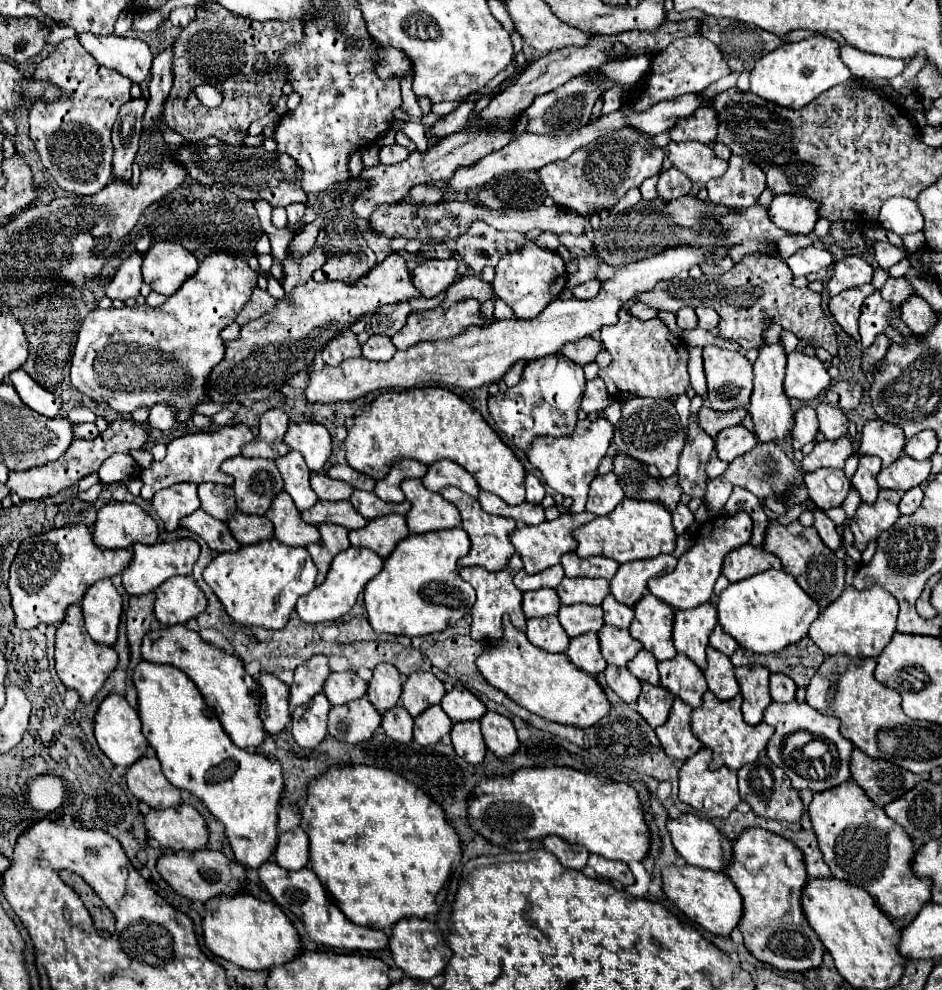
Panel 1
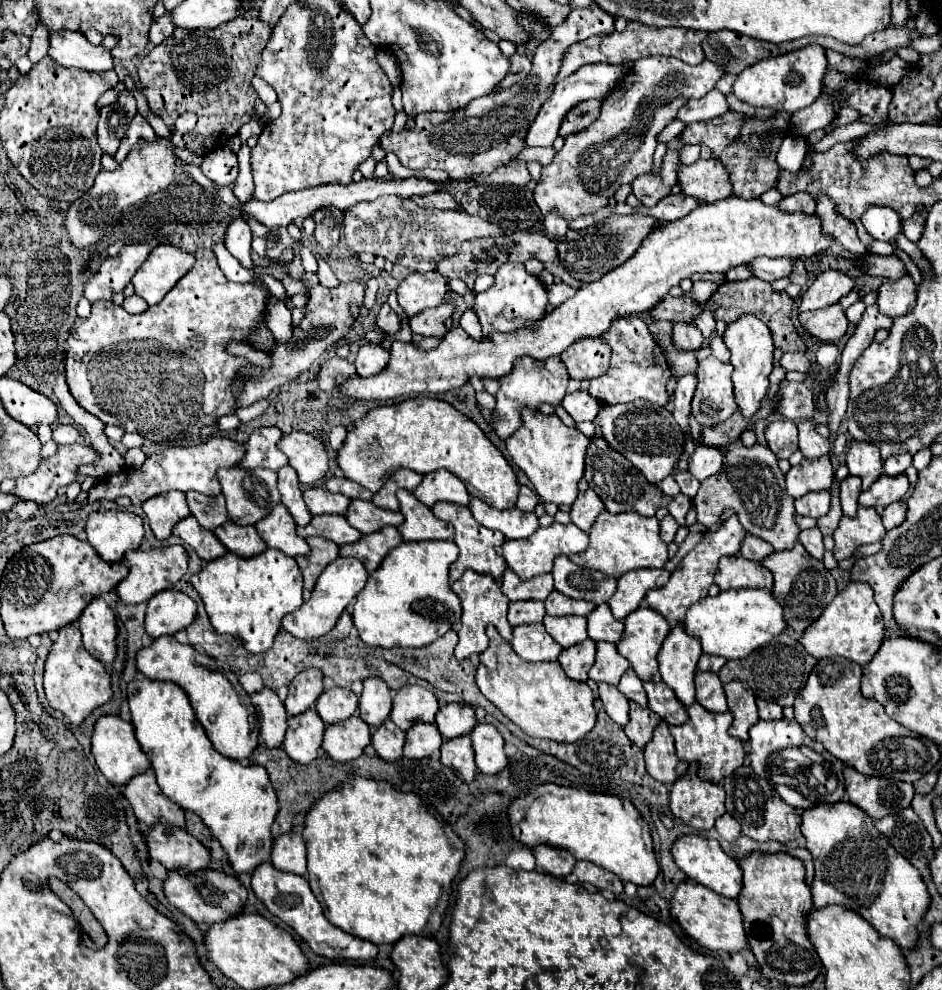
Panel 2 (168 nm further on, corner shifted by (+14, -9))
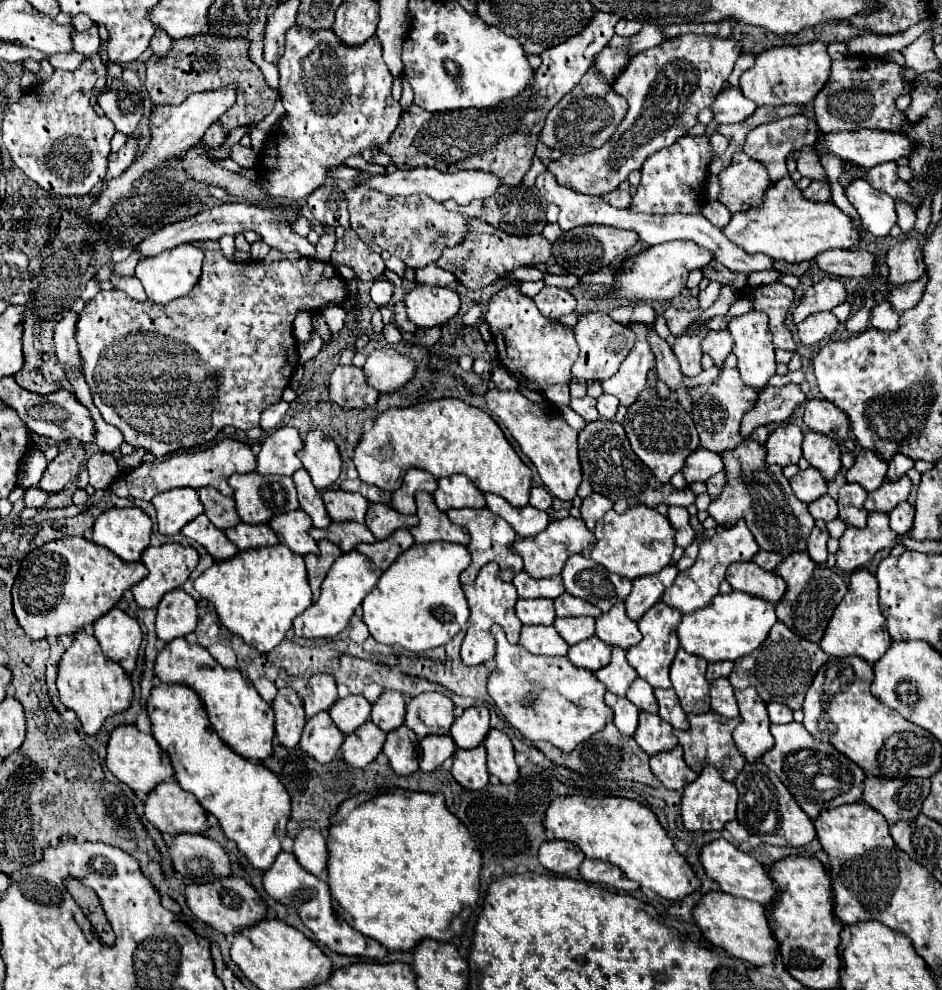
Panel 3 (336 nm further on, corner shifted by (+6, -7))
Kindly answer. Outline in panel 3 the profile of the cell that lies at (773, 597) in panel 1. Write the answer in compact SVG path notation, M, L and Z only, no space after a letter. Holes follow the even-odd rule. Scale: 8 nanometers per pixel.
M732 590L728 594L714 596L710 606L692 614L684 614L676 634L680 640L680 648L684 648L688 654L700 656L706 662L734 662L756 650L764 642L776 620L776 612L770 602L750 596L746 592Z

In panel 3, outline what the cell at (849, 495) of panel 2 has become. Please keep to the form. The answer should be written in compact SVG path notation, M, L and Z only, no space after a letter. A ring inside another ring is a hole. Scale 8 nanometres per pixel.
M844 484L840 488L840 498L838 498L838 508L840 508L840 520L846 526L854 528L864 528L868 512L864 510L864 500L868 492L858 486L858 484Z

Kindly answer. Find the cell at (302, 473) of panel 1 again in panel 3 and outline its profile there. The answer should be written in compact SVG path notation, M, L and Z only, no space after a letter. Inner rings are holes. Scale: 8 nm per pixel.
M300 468L292 478L294 478L296 490L298 490L300 508L314 520L314 526L316 528L330 526L332 520L330 520L330 516L326 512L326 506L322 502L322 494L314 488L314 484L310 480L310 474L304 468Z

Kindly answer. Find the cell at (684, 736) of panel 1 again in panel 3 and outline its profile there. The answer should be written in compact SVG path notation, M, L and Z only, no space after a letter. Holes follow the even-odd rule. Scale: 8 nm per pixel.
M674 748L670 752L660 752L650 758L650 768L654 776L668 788L668 790L684 790L690 782L698 778L694 770L690 770L682 758L682 748Z

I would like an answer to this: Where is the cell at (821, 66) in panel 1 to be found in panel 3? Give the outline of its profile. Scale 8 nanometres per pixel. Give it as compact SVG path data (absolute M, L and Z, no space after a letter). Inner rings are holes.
M808 42L802 46L774 46L774 50L764 50L756 56L756 62L750 70L740 76L740 90L746 98L756 102L758 106L782 106L782 104L812 104L814 96L826 86L830 78L830 56L826 52L824 42Z

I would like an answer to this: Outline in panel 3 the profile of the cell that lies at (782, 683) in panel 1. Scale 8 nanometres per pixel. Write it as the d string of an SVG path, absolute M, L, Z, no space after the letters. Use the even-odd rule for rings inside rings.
M770 702L768 704L768 714L770 714L772 724L788 724L788 722L792 722L792 710L788 706L784 706L784 704Z

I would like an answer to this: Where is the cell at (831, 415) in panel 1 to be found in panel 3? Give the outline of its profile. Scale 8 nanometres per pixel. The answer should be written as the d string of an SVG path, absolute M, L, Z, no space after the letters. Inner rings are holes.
M808 432L802 442L802 452L808 464L822 472L826 482L832 482L842 468L840 462L840 444L832 438L826 438L816 432Z

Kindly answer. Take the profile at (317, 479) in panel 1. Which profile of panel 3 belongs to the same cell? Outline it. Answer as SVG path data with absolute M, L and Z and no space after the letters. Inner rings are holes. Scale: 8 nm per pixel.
M326 490L322 492L326 510L332 522L364 522L368 504L360 494L344 492L344 490Z

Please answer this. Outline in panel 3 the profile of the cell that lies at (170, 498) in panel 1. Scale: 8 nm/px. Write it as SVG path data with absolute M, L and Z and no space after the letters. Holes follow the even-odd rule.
M174 488L152 498L158 512L160 534L178 534L194 516L202 514L202 502L194 488Z

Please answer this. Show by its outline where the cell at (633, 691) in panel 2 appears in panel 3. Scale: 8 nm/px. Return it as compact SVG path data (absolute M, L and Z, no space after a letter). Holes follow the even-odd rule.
M642 678L634 680L634 684L630 686L626 698L638 706L640 710L646 710L646 712L658 712L658 702L654 698L654 690L650 688L650 684L646 684Z

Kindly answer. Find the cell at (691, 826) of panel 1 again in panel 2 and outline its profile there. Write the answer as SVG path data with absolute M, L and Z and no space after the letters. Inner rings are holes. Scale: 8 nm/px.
M688 834L688 836L680 836L674 840L672 848L672 858L676 862L676 866L694 882L708 886L710 890L726 896L726 898L736 898L740 888L742 888L742 872L736 860L732 860L730 856L724 854L724 850L720 848L718 840L712 838L704 838L704 836L696 836L696 834Z

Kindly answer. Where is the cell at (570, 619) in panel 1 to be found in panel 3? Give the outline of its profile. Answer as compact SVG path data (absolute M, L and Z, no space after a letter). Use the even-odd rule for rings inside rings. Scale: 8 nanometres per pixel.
M578 616L578 618L556 618L554 626L558 634L570 644L578 644L582 640L588 640L594 636L594 618L588 616Z

